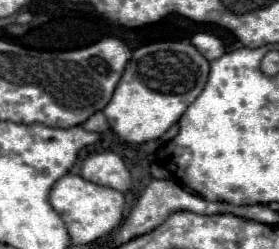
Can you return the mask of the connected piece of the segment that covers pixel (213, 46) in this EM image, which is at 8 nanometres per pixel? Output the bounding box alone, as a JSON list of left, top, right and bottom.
[192,33,224,61]

